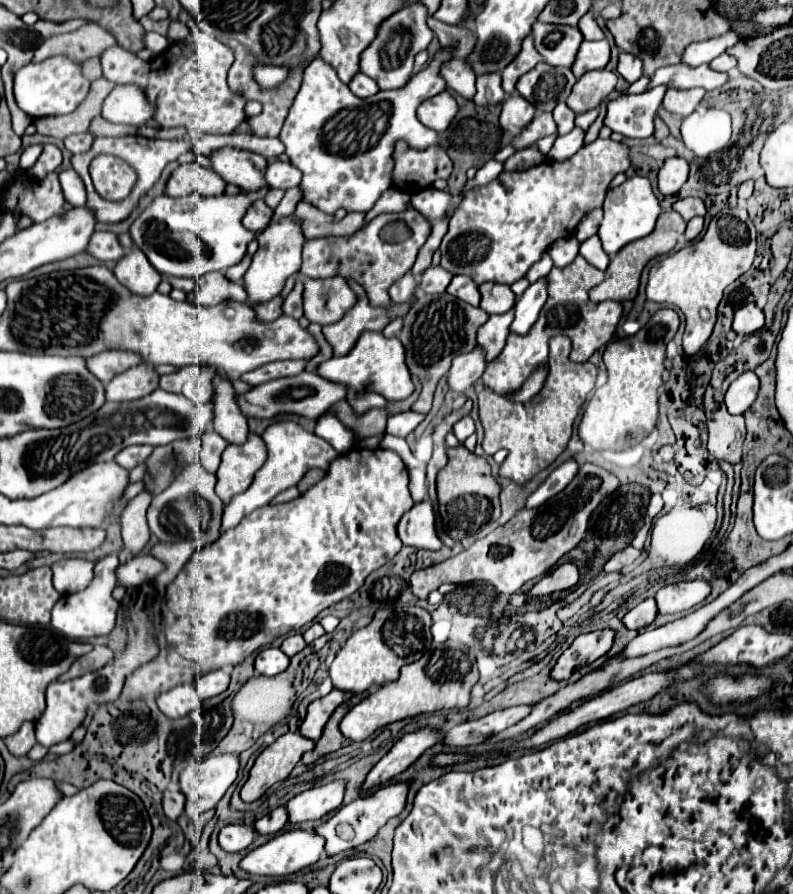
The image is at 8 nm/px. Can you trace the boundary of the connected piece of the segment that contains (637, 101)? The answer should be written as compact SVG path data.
M658 85L638 95L618 95L606 105L604 125L624 137L650 137L654 133L654 115L662 103L666 87Z

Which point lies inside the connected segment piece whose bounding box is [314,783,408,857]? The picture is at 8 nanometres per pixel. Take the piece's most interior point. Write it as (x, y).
(356, 823)

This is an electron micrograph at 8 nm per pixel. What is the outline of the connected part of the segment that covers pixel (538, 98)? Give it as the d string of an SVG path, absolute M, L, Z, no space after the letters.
M538 63L534 71L528 71L520 81L518 81L518 93L530 101L540 113L542 111L552 111L558 103L558 95L574 85L572 71L562 69L562 67L552 67L548 63Z

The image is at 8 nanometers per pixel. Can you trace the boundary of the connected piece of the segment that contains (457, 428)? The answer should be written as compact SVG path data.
M466 415L466 417L462 417L460 421L456 421L456 425L454 425L454 435L458 437L458 441L460 443L464 443L466 441L466 437L468 435L472 435L474 433L474 421L472 421L472 417L470 415Z

